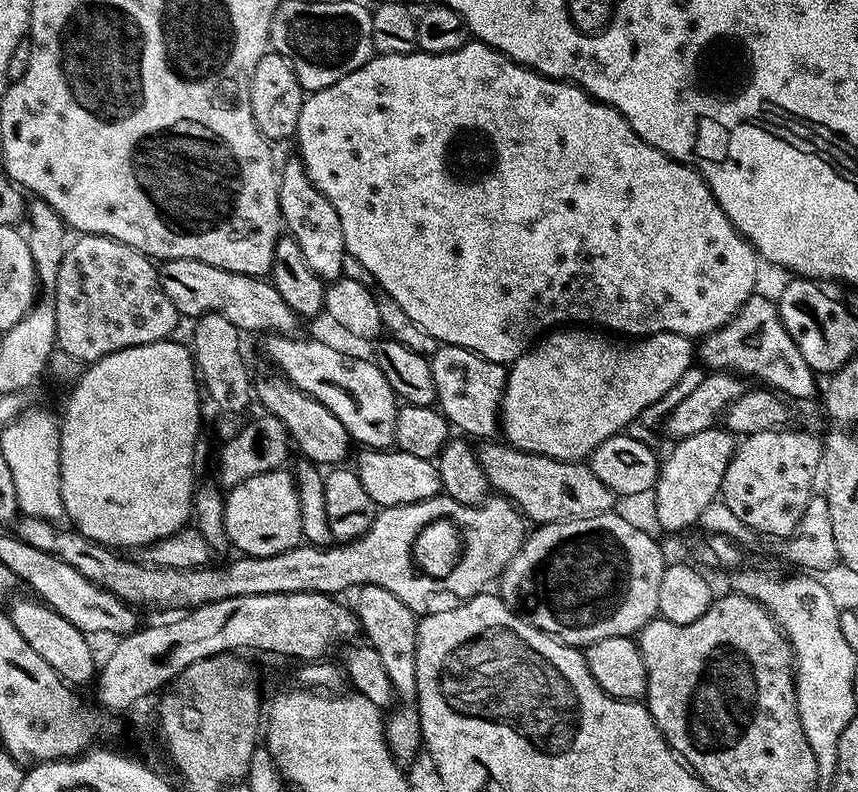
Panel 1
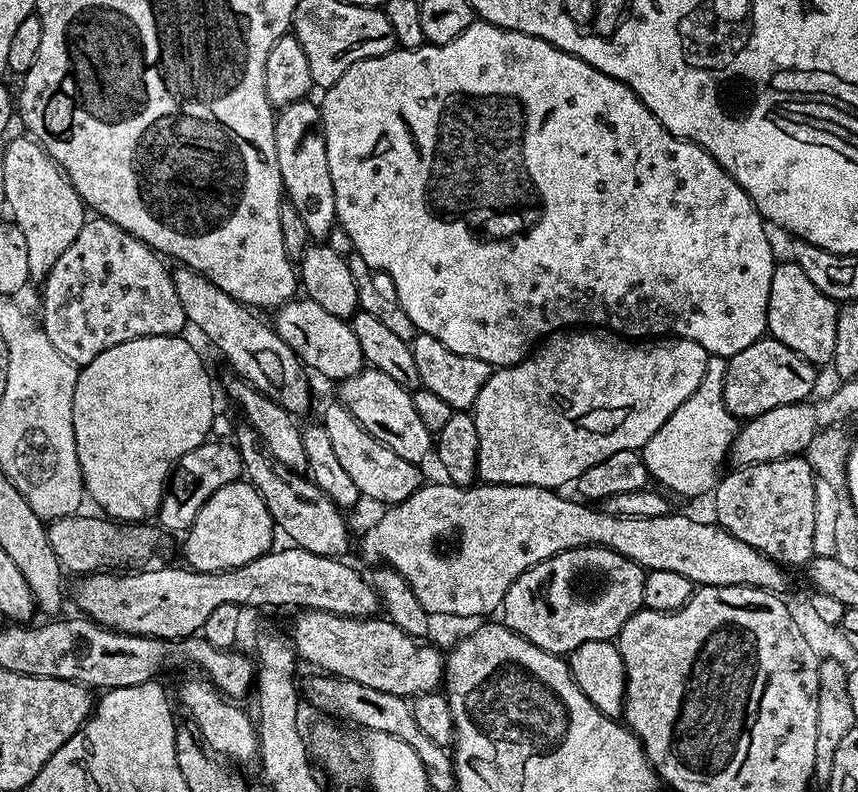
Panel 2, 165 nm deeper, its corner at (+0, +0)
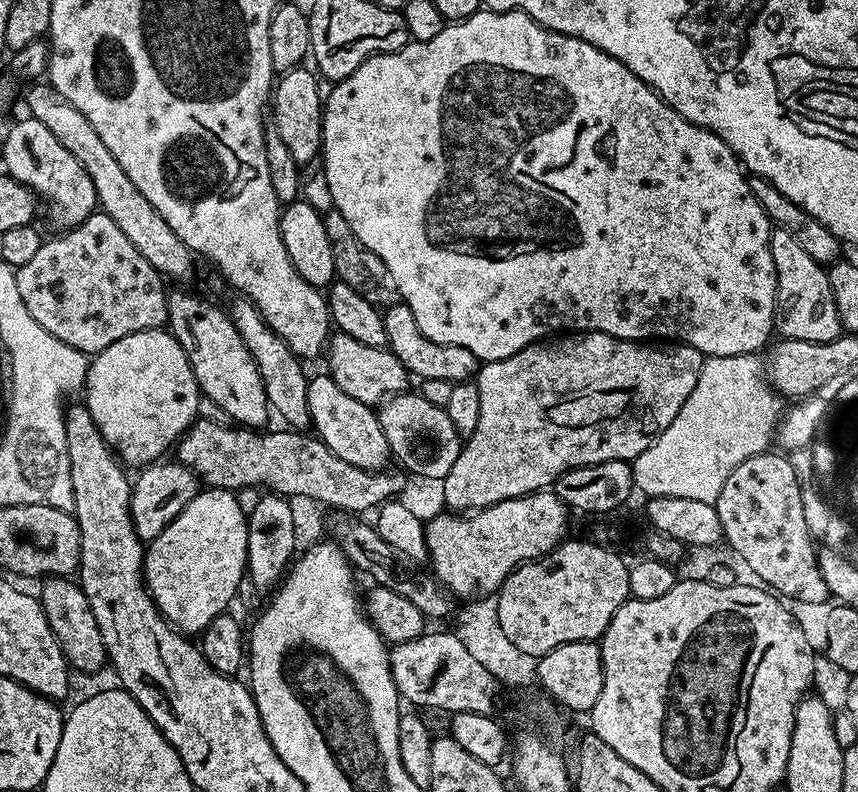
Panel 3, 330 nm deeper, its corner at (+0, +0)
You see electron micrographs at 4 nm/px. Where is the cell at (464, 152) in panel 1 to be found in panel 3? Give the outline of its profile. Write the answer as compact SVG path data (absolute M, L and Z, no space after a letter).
M475 12L468 20L457 20L449 23L442 34L430 38L430 42L409 42L406 47L397 52L387 52L371 56L354 74L345 80L337 80L332 85L332 93L324 101L324 143L322 145L322 171L326 178L326 186L330 188L333 199L332 207L350 222L354 234L367 248L373 257L384 263L388 271L387 279L391 287L398 293L399 299L410 306L410 314L414 314L414 322L418 322L418 330L430 342L449 344L450 346L466 346L470 354L474 354L482 362L510 358L518 350L529 348L531 344L555 337L557 334L575 334L577 332L601 332L623 340L639 340L641 342L679 342L689 344L709 356L747 356L759 353L764 343L769 343L768 335L773 335L776 318L776 267L770 254L770 238L773 225L768 215L762 210L758 198L748 185L748 176L736 154L708 128L700 128L692 124L678 110L674 110L654 91L649 84L642 82L618 58L590 46L590 42L579 40L573 36L564 36L560 32L551 32L543 28L537 20L531 20L525 12Z

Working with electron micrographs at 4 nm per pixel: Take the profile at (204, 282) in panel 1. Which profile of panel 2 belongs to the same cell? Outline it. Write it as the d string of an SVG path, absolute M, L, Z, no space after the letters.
M293 298L275 309L274 316L278 338L282 338L282 342L286 342L290 350L294 350L305 369L313 373L321 372L326 379L333 382L345 380L364 371L366 361L362 354L362 346L358 346L358 338L354 338L351 323L342 318L334 318L334 314L322 310L318 302L307 298Z

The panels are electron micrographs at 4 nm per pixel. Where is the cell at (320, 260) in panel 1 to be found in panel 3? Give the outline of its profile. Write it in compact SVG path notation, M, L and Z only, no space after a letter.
M301 66L292 68L289 72L283 73L275 81L274 91L270 96L270 120L274 123L274 131L278 138L282 138L282 143L290 149L290 155L294 162L302 166L308 166L312 159L319 157L324 143L324 101L318 96L319 79L317 73L311 67Z

